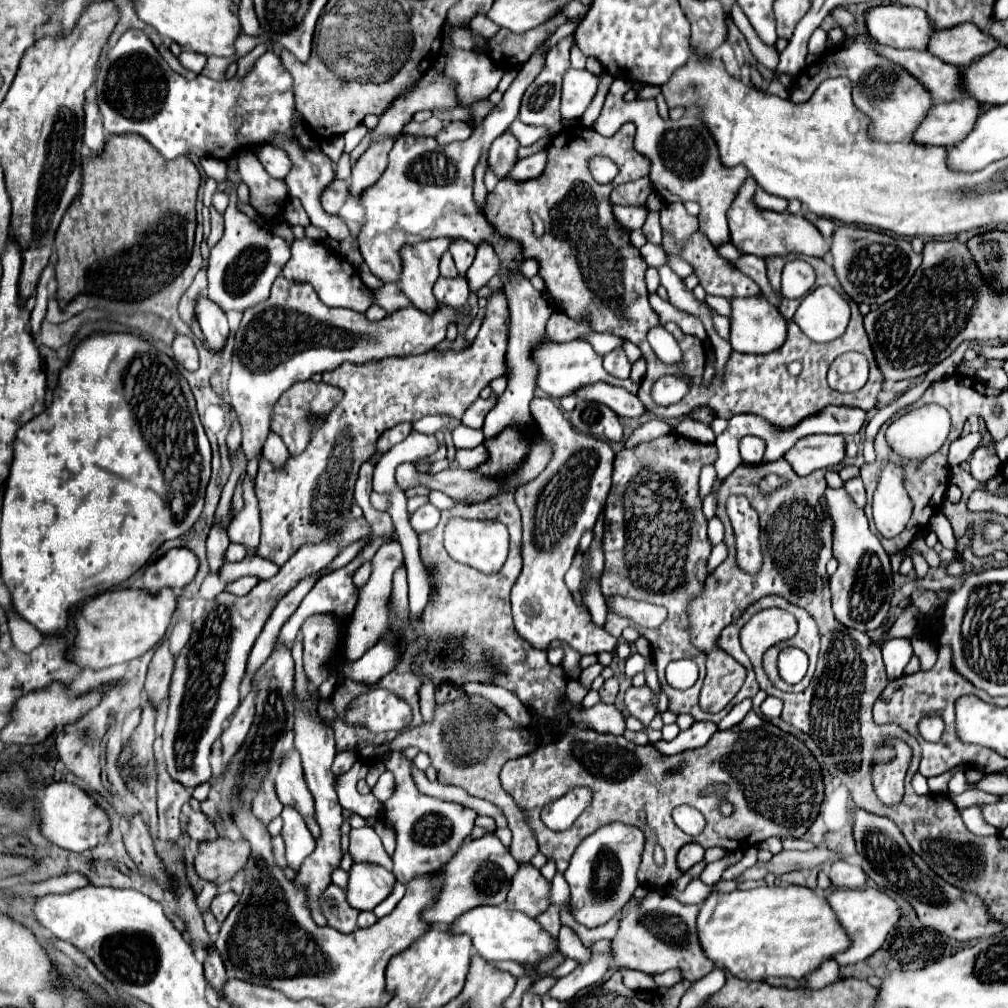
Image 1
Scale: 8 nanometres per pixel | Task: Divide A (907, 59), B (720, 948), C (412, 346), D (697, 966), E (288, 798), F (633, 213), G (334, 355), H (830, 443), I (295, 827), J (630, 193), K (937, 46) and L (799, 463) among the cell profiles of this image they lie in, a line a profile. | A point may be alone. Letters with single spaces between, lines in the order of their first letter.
A
B
C G
D
E
F
H L
I
J
K

